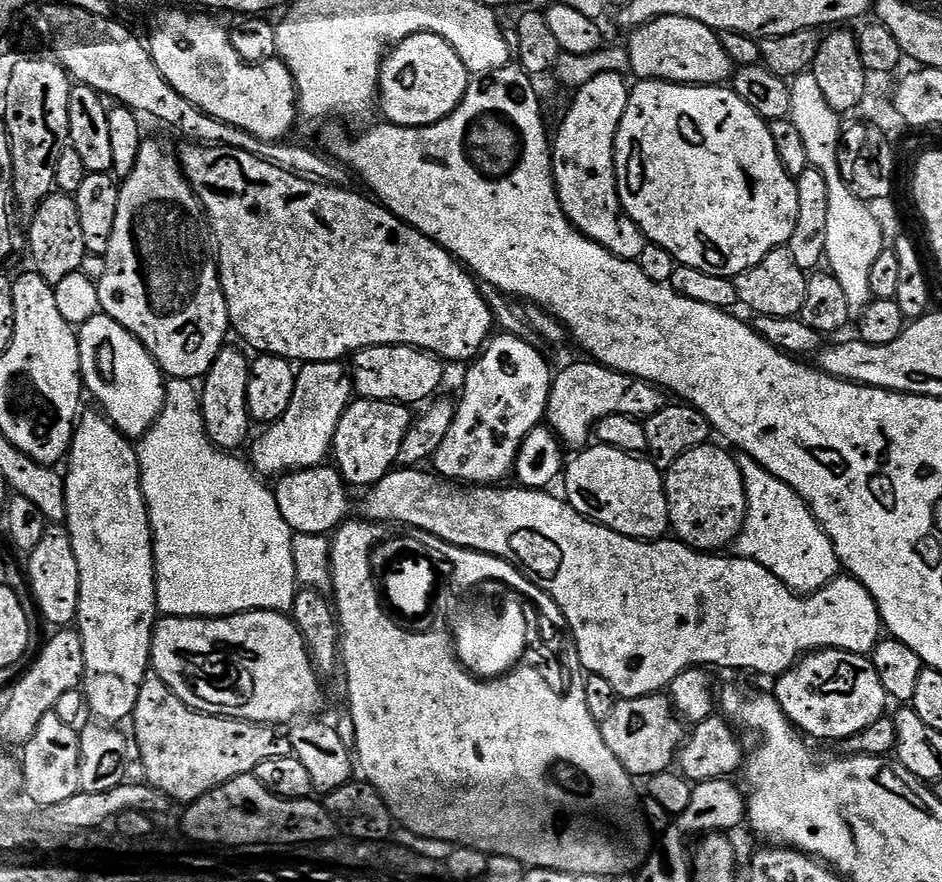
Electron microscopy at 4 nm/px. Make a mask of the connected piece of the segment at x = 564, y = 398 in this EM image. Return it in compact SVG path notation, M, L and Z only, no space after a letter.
M587 363L568 364L561 372L557 371L552 377L552 389L548 395L547 427L569 449L583 450L589 447L597 420L614 414L647 418L664 407L665 393L656 385L622 374L605 364Z

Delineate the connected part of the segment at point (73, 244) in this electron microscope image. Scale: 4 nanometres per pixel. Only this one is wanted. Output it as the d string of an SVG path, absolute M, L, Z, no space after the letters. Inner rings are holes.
M59 190L53 191L40 203L36 211L31 213L32 225L28 228L28 248L32 251L34 271L45 280L46 283L56 285L66 278L66 274L74 274L85 267L84 259L89 255L86 250L86 242L82 239L82 224L78 222L78 206L71 195Z

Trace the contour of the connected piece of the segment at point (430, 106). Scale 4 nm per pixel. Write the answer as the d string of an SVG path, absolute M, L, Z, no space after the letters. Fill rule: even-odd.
M419 32L407 36L385 55L380 66L378 87L378 108L384 111L383 119L389 124L397 124L403 128L421 128L436 124L446 118L462 102L468 89L470 73L468 68L458 58L458 54L438 34L433 32Z

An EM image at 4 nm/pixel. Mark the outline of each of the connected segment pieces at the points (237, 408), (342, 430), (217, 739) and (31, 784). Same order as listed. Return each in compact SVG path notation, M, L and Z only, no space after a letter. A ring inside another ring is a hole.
M225 346L220 349L218 358L210 366L207 376L202 380L200 392L200 415L204 418L204 429L211 444L225 450L240 450L249 443L248 427L254 424L248 415L246 386L248 385L249 357L244 357L236 348Z
M353 399L342 414L332 439L334 460L336 456L334 464L345 484L353 489L367 490L393 471L413 419L414 412L409 405L395 404L392 400Z
M149 674L140 683L137 702L130 717L132 732L136 735L136 748L140 751L140 764L144 767L143 779L164 792L172 802L181 800L181 805L184 806L199 800L205 793L217 788L219 784L225 784L233 776L251 773L257 762L269 755L275 749L272 747L282 740L281 733L279 736L277 729L268 723L237 718L232 714L213 714L199 707L191 708L192 706L189 701L178 698L178 694L170 691L160 676Z
M55 711L47 712L41 717L36 729L30 734L28 740L22 745L24 760L22 759L22 792L25 792L36 804L49 806L63 799L70 797L74 793L74 787L78 780L77 760L80 757L80 733L75 727L62 718L56 716Z

